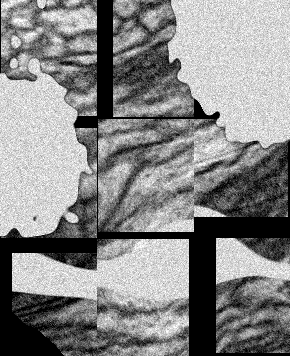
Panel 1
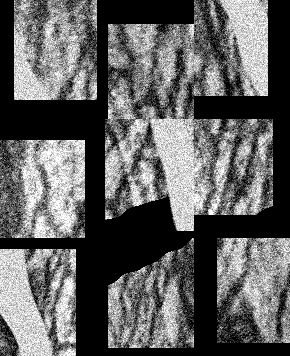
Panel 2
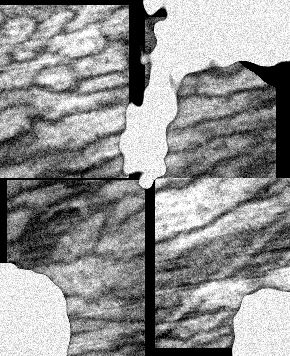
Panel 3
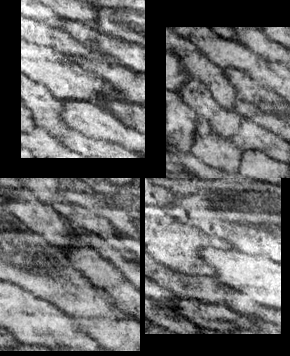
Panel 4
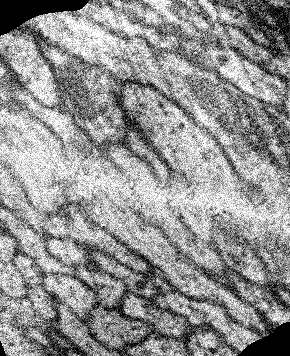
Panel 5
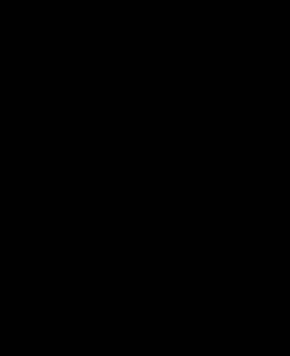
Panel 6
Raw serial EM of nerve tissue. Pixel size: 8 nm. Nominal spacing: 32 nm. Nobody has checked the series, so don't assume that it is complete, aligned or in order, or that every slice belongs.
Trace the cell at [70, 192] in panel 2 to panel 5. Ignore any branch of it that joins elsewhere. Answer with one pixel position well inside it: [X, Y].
[170, 131]

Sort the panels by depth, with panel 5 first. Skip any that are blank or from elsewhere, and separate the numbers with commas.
5, 3, 4, 1, 2

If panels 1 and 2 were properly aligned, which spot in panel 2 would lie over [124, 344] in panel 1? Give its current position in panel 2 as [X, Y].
[122, 332]

